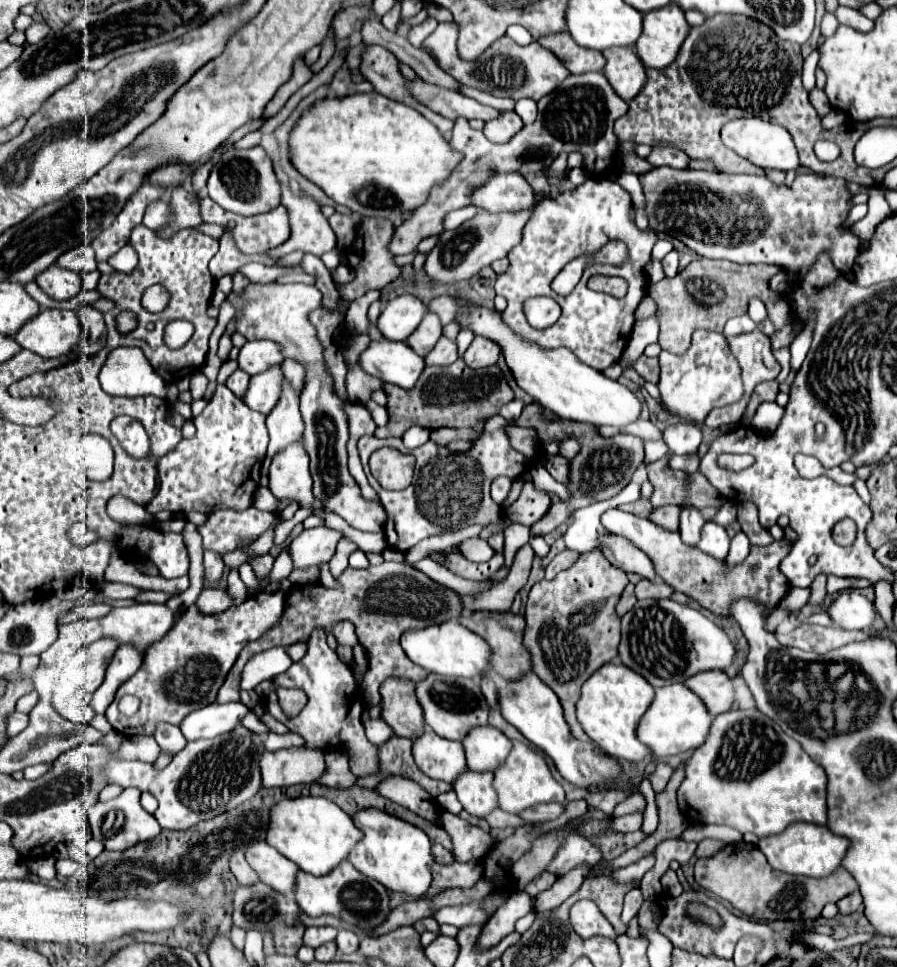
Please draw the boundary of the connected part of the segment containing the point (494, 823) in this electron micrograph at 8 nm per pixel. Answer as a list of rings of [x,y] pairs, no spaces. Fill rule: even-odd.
[[[496,808],[492,814],[488,814],[488,824],[492,828],[508,828],[508,826],[510,828],[520,828],[520,826],[526,826],[528,822],[524,822],[522,818],[514,816],[514,814],[508,814],[508,812]]]

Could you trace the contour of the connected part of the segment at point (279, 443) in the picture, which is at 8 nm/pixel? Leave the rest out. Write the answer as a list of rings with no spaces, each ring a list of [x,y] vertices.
[[[282,380],[282,394],[274,410],[266,416],[266,426],[270,432],[270,444],[268,444],[268,456],[274,456],[280,452],[288,442],[294,442],[300,438],[304,430],[304,422],[300,416],[300,396],[292,388],[290,380]]]

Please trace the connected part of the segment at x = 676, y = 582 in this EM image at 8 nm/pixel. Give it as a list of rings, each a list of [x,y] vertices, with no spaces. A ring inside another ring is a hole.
[[[612,508],[602,514],[602,526],[608,532],[630,540],[634,546],[644,550],[652,558],[656,572],[662,576],[662,580],[666,584],[670,584],[676,590],[698,600],[704,608],[712,610],[714,614],[728,616],[728,602],[732,602],[732,598],[752,598],[754,596],[760,602],[774,606],[788,590],[788,580],[784,578],[784,574],[778,568],[780,560],[788,554],[788,550],[792,546],[786,538],[774,540],[770,546],[752,546],[750,556],[740,566],[736,566],[736,570],[728,570],[728,574],[724,574],[724,562],[716,562],[712,556],[704,554],[698,548],[692,550],[690,546],[684,546],[678,532],[670,532],[650,520],[622,512],[618,508]]]

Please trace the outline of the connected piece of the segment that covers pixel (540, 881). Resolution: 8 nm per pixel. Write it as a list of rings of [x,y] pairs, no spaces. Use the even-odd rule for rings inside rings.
[[[542,872],[538,878],[534,878],[534,880],[528,884],[526,892],[534,898],[534,896],[540,894],[542,890],[548,890],[554,882],[556,882],[556,876],[554,876],[554,874],[550,874],[550,872]]]

